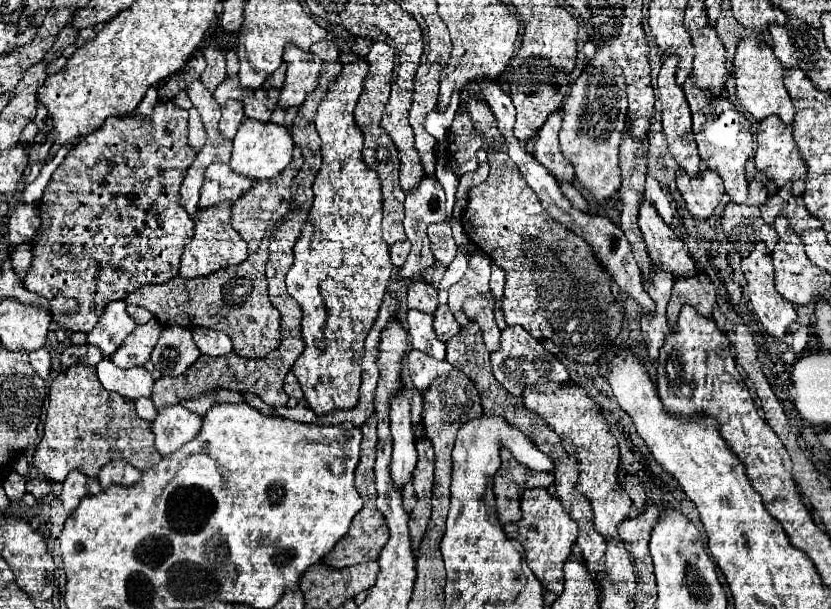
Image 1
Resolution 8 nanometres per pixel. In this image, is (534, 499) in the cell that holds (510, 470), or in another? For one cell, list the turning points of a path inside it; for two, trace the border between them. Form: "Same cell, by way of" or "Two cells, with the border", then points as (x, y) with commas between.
Two cells, with the border (516, 523), (521, 518), (520, 498), (522, 494), (526, 493), (526, 490), (533, 490), (534, 488), (548, 489)

